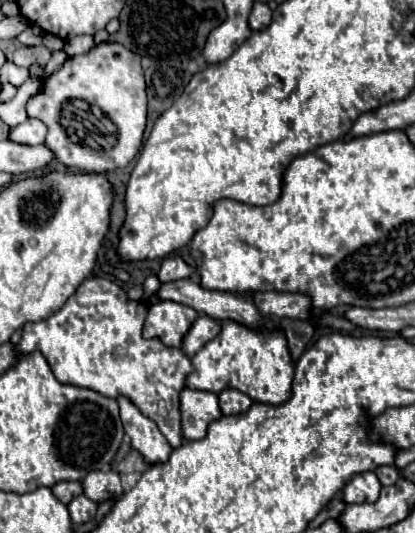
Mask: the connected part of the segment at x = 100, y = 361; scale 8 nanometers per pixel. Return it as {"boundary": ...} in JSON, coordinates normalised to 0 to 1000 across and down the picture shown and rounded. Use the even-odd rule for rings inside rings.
{"boundary":[[[210,520],[186,546],[161,561],[157,576],[123,591],[118,598],[65,606],[55,614],[55,636],[46,640],[41,655],[51,666],[99,659],[104,670],[118,677],[123,696],[133,700],[137,715],[224,730],[253,745],[306,745],[349,782],[369,786],[383,809],[402,820],[417,842],[441,835],[441,809],[436,809],[436,767],[431,767],[431,737],[446,726],[446,707],[460,700],[460,674],[427,651],[402,651],[393,640],[349,636],[345,610],[359,576],[345,565],[316,565],[282,531],[243,520]]]}

